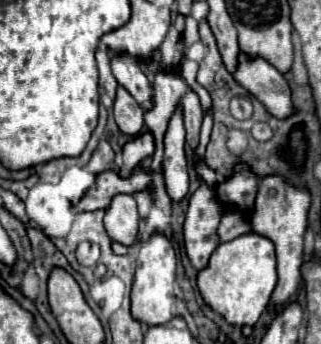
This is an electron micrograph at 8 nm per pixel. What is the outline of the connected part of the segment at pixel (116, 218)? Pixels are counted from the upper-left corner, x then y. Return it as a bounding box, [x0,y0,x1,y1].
[103,193,139,247]

